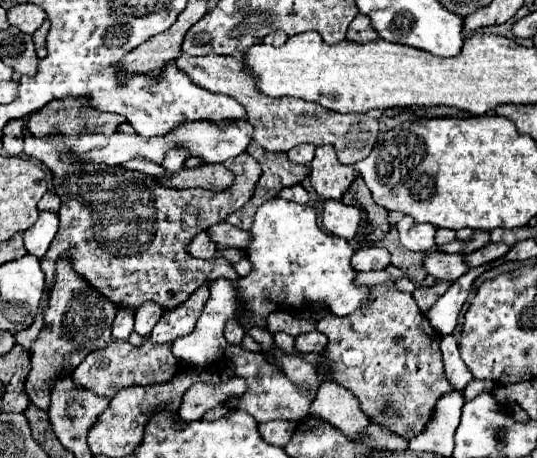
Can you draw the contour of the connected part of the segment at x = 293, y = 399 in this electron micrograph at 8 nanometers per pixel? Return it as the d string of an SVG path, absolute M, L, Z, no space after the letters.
M229 345L225 355L229 355L235 363L235 373L245 377L247 381L247 393L239 397L237 409L247 411L257 423L265 423L271 419L287 419L287 421L299 421L301 417L305 417L305 411L309 411L309 405L315 397L315 391L309 391L303 387L295 387L287 377L283 377L283 373L279 373L275 367L271 367L271 363L267 363L267 359L261 353L251 353L241 349L239 345Z

